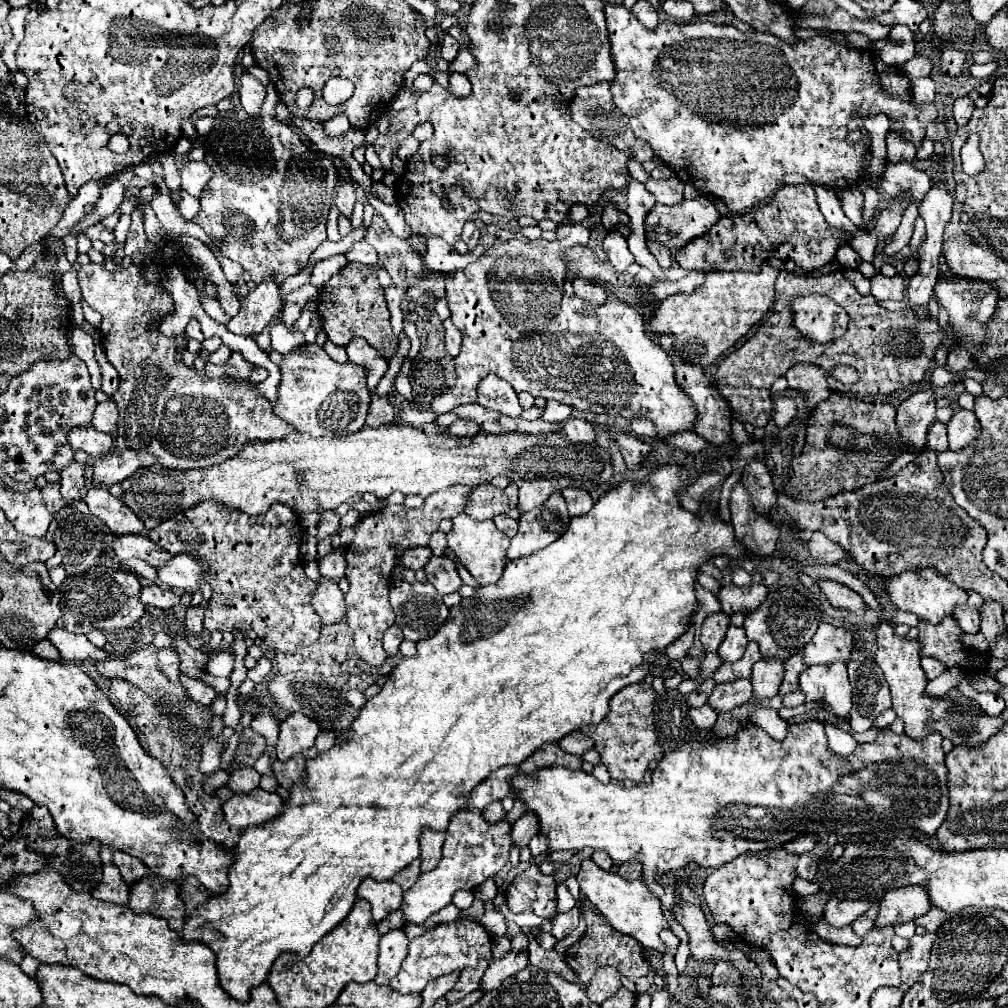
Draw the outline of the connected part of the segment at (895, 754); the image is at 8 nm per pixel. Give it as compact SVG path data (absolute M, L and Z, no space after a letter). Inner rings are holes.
M780 696L772 700L750 700L734 712L720 714L712 726L714 744L684 742L676 752L666 750L664 760L658 762L652 772L652 782L646 786L626 788L614 782L602 784L584 770L546 766L528 776L516 774L510 780L510 790L514 798L524 804L526 812L532 812L540 820L540 834L550 840L546 854L590 846L608 852L616 862L638 860L644 866L644 884L656 898L662 898L662 886L656 884L656 876L662 876L664 872L684 868L688 862L696 862L704 868L720 868L742 852L778 848L798 832L812 832L816 836L836 832L838 836L844 836L868 834L868 828L870 832L890 834L916 828L932 836L944 822L948 812L948 770L944 764L942 736L936 736L936 732L916 742L908 736L896 736L890 730L884 730L876 742L858 744L850 756L838 756L828 748L824 724L818 720L792 724L784 740L774 740L758 724L748 724L750 712L762 706L780 708ZM740 724L746 724L746 728L738 730Z

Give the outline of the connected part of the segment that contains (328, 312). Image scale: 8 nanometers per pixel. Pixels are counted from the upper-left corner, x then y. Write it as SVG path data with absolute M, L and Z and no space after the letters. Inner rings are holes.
M350 262L344 270L334 274L320 290L318 312L324 320L324 332L328 334L328 338L334 344L344 346L354 336L362 336L370 344L372 344L372 340L376 340L376 336L364 336L364 332L360 332L360 328L364 328L364 320L368 320L368 312L372 312L372 308L380 308L380 304L386 304L384 292L378 284L378 276L376 276L378 268L380 266L374 266L374 264L366 266L360 262Z

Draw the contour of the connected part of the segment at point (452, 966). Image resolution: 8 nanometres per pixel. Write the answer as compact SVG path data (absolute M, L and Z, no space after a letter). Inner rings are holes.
M454 920L446 924L438 924L430 932L414 938L408 946L408 956L402 962L400 972L390 980L390 988L400 994L420 994L424 986L440 976L464 970L464 968L476 968L480 960L486 960L488 964L494 960L492 956L492 938L484 930L480 922L474 920Z

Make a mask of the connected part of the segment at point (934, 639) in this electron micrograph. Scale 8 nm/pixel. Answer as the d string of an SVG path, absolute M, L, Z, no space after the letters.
M946 618L940 624L928 624L926 620L918 622L918 642L920 642L920 656L932 656L944 662L948 668L956 664L972 662L972 654L966 652L964 644L960 642L960 626L954 618Z

